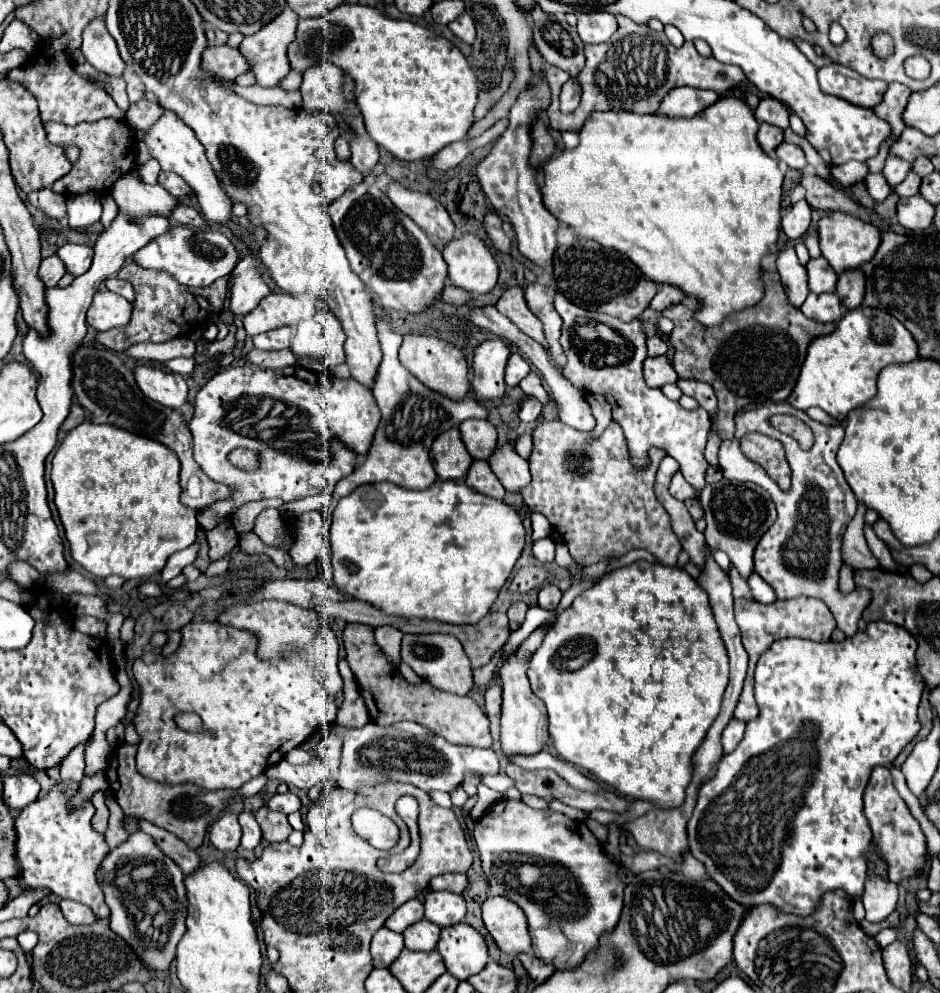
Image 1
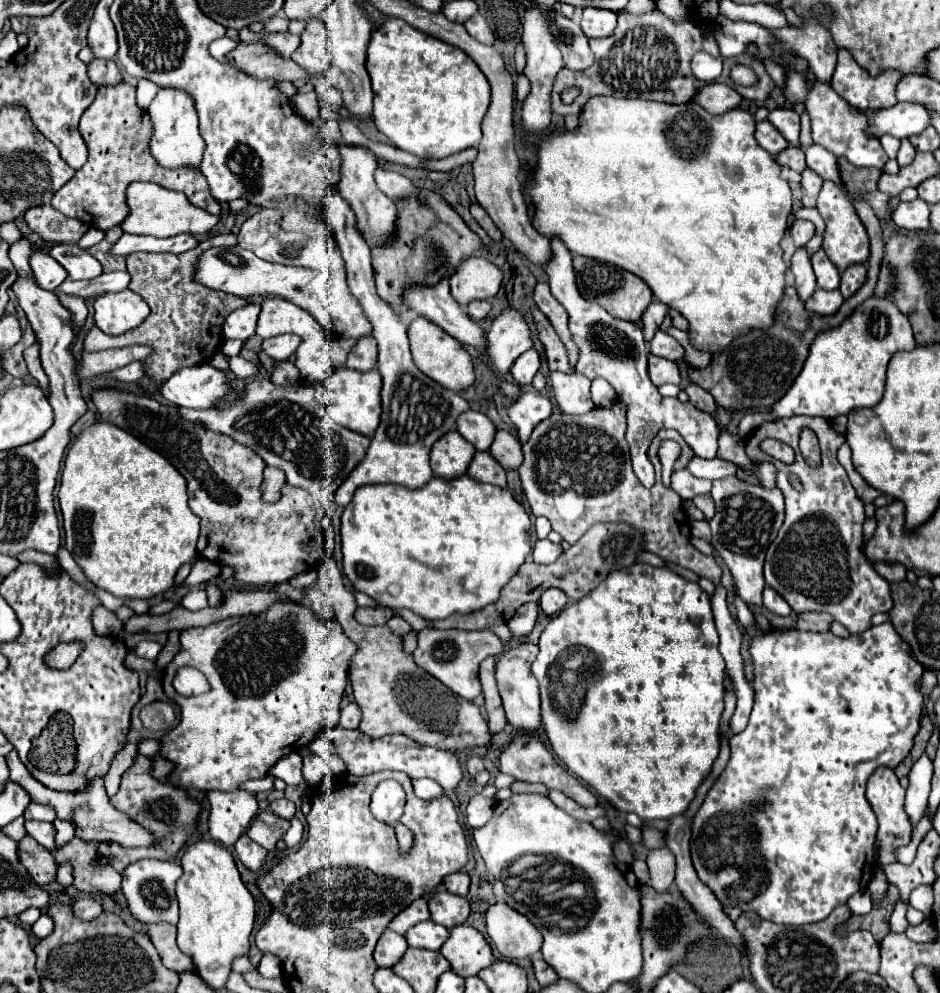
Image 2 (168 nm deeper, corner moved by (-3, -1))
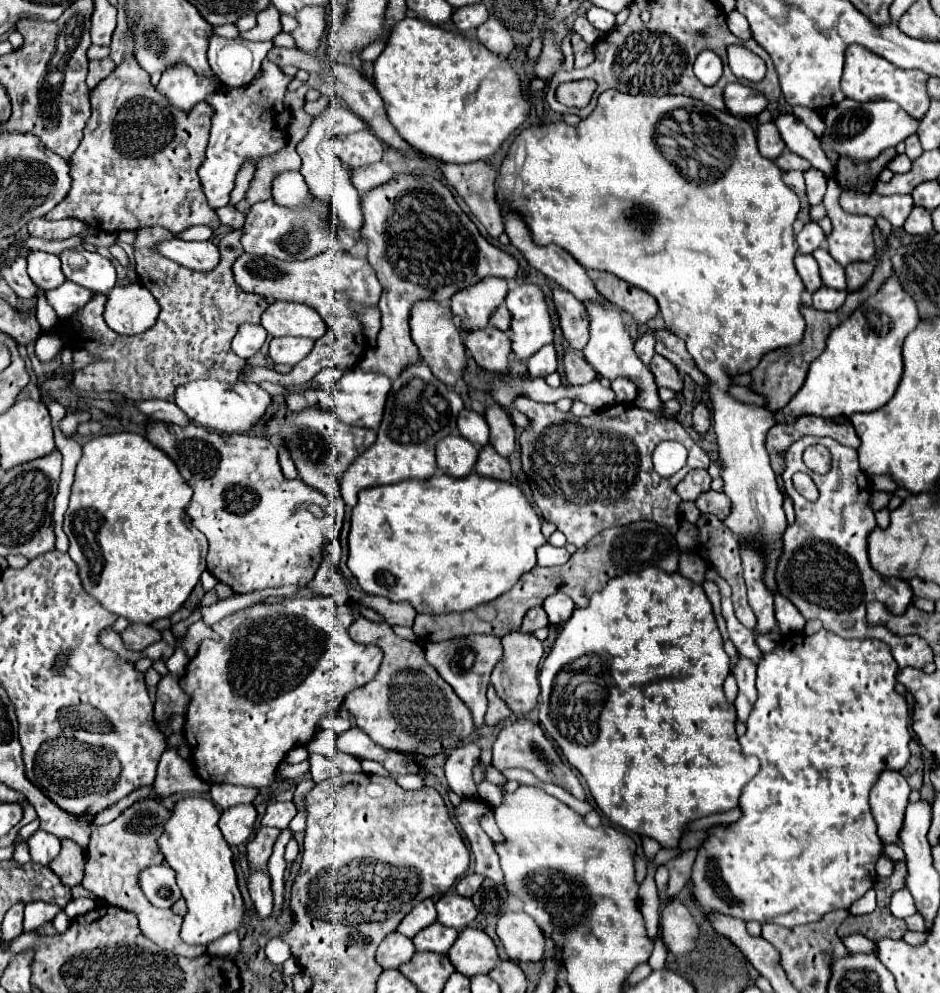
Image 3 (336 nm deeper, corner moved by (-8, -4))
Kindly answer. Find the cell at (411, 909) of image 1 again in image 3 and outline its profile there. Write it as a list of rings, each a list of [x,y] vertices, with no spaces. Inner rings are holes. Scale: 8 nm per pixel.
[[[422,900],[418,906],[414,906],[414,910],[400,922],[398,926],[398,932],[408,936],[408,938],[414,938],[422,928],[430,926],[436,922],[436,908],[434,908],[434,902],[432,900]]]

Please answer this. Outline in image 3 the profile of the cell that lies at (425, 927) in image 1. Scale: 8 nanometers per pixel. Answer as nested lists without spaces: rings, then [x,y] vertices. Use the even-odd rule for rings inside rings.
[[[438,922],[430,924],[428,928],[420,930],[412,942],[416,946],[416,950],[426,950],[426,952],[438,952],[438,954],[446,954],[450,950],[450,946],[454,944],[458,932],[454,928],[442,926]]]

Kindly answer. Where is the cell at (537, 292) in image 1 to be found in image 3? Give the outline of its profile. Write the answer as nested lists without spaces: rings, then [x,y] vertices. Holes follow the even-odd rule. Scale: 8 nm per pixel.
[[[554,290],[552,292],[558,316],[560,316],[560,328],[564,332],[564,338],[574,350],[582,350],[588,344],[590,332],[588,332],[588,314],[582,302],[578,302],[570,292],[566,290]]]

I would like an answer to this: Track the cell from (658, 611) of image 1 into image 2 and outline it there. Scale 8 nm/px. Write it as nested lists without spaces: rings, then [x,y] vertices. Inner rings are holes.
[[[635,563],[627,569],[617,569],[607,575],[587,597],[567,605],[559,615],[555,615],[549,625],[543,629],[539,639],[539,655],[531,665],[531,673],[539,681],[541,689],[541,721],[543,729],[549,737],[549,743],[557,757],[585,783],[589,783],[599,795],[603,795],[611,805],[625,813],[637,813],[641,819],[671,819],[683,811],[687,811],[689,803],[695,797],[695,789],[711,771],[713,761],[719,755],[719,717],[723,713],[723,695],[725,695],[725,665],[719,653],[719,637],[715,633],[713,613],[709,605],[709,595],[693,581],[683,579],[665,567],[651,567],[645,563]],[[549,679],[581,679],[585,681],[587,693],[575,717],[569,717],[565,711],[555,709],[549,703]]]

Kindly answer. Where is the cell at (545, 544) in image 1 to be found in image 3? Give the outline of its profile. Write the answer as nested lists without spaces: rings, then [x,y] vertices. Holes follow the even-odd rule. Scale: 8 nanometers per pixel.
[[[550,542],[542,544],[536,550],[536,556],[538,556],[538,566],[560,566],[560,564],[568,562],[568,558],[570,558],[566,548],[556,548]]]

